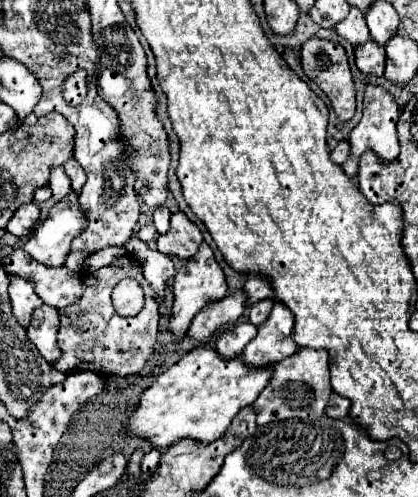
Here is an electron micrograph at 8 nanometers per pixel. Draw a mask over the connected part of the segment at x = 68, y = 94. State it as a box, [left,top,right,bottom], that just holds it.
[63,70,87,104]

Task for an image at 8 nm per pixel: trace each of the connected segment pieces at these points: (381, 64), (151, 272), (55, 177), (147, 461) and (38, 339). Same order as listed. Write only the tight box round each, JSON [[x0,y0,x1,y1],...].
[[355,40,385,76],[125,236,175,308],[49,166,73,202],[141,448,161,478],[27,306,59,366]]

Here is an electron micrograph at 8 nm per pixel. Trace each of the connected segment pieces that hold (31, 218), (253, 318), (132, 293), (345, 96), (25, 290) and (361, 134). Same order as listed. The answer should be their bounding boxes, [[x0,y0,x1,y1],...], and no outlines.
[[7,202,41,236],[249,298,273,326],[113,278,143,316],[301,38,357,120],[7,274,43,330],[349,84,399,162]]

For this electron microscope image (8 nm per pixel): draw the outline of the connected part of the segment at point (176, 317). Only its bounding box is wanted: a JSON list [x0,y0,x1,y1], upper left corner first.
[171,242,227,336]

